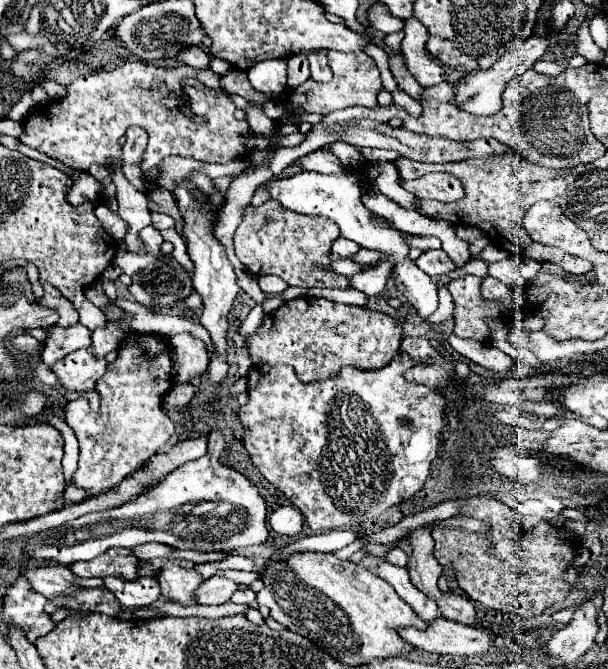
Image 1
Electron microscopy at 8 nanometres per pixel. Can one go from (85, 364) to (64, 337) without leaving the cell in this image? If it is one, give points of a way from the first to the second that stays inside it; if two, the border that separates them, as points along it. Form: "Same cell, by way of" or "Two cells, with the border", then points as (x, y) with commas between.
Two cells, with the border (52, 369), (56, 367), (57, 362), (63, 360), (65, 356), (72, 354), (75, 350), (92, 347)

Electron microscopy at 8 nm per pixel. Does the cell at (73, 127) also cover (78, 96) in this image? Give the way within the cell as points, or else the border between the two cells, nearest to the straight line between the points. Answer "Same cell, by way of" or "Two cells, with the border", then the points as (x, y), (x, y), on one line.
Same cell, by way of (71, 112)

